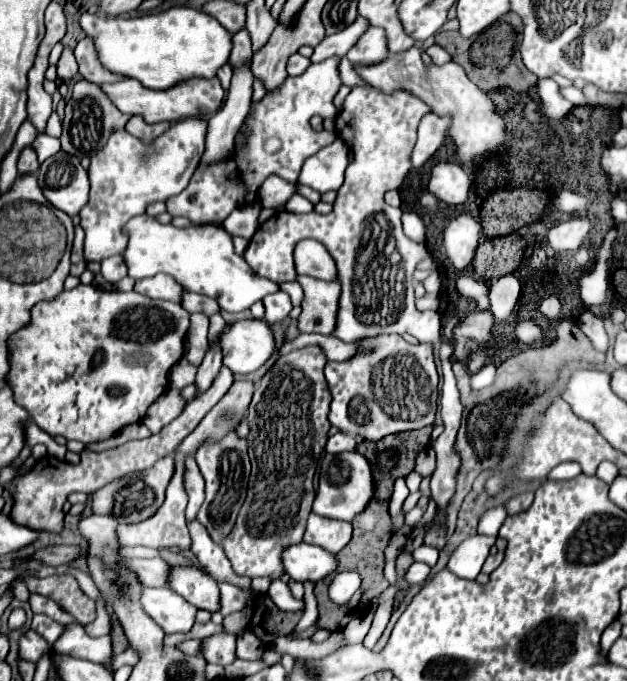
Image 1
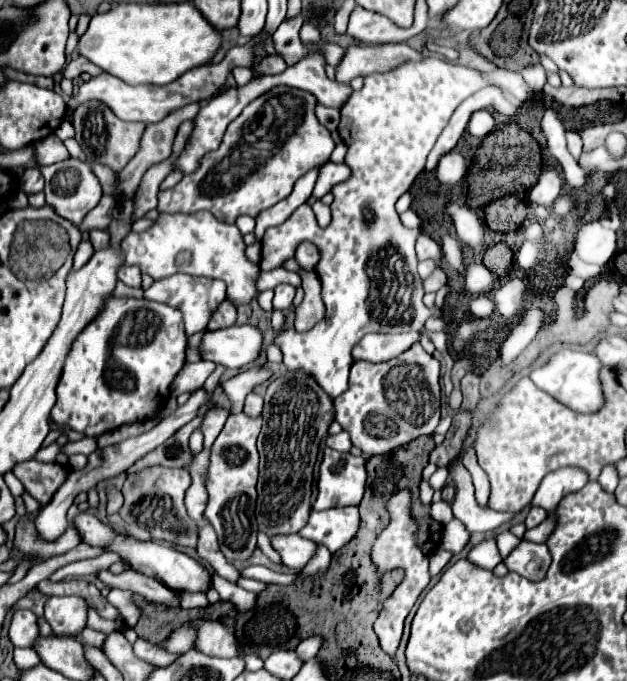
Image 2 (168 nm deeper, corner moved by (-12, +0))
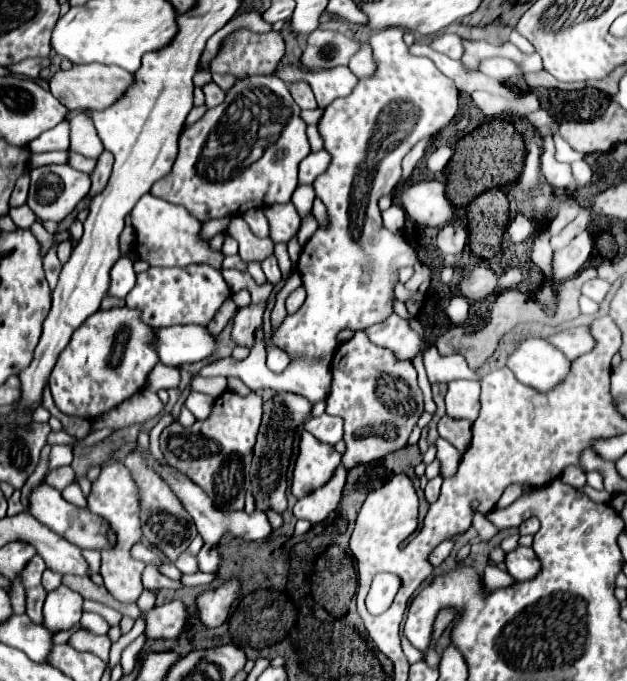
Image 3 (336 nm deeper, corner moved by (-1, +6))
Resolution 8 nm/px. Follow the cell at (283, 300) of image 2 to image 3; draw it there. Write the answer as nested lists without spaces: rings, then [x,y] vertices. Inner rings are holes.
[[[275,257],[265,259],[265,261],[261,263],[261,267],[263,267],[263,273],[265,273],[265,277],[267,277],[267,281],[269,281],[271,285],[281,283],[281,271],[279,271],[279,267],[277,267],[277,259],[275,259]]]

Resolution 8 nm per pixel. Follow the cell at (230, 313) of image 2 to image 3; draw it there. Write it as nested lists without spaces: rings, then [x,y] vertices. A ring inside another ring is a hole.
[[[229,297],[229,299],[219,307],[219,311],[217,311],[217,313],[215,313],[215,317],[211,319],[211,323],[207,325],[207,327],[209,327],[209,331],[211,331],[213,335],[219,335],[219,333],[223,331],[223,327],[227,325],[227,321],[231,319],[233,311],[235,311],[235,303],[233,303],[233,299]]]

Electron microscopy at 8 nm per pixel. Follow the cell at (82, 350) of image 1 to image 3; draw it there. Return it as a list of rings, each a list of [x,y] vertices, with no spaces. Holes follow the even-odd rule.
[[[113,307],[93,313],[79,329],[75,329],[51,373],[49,389],[57,409],[65,415],[93,421],[139,393],[145,387],[151,369],[159,363],[153,347],[155,343],[155,327],[141,319],[141,311]]]

